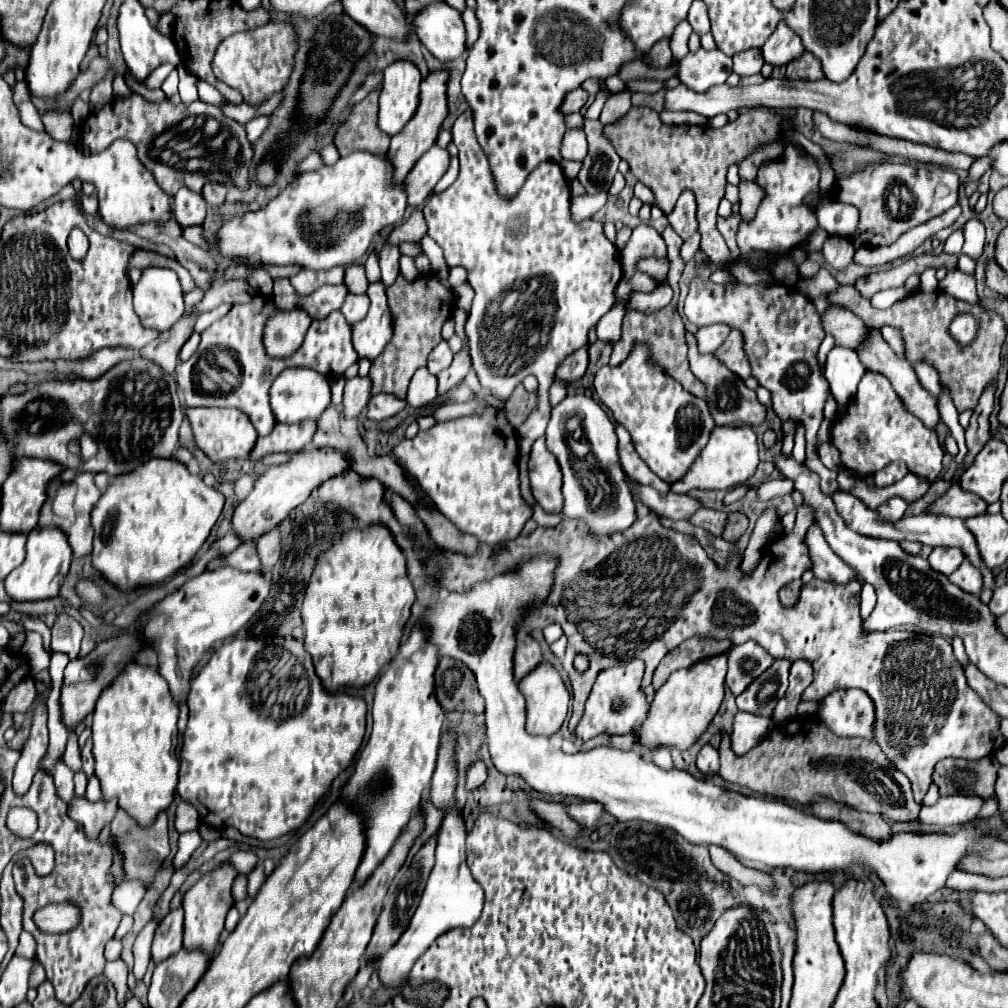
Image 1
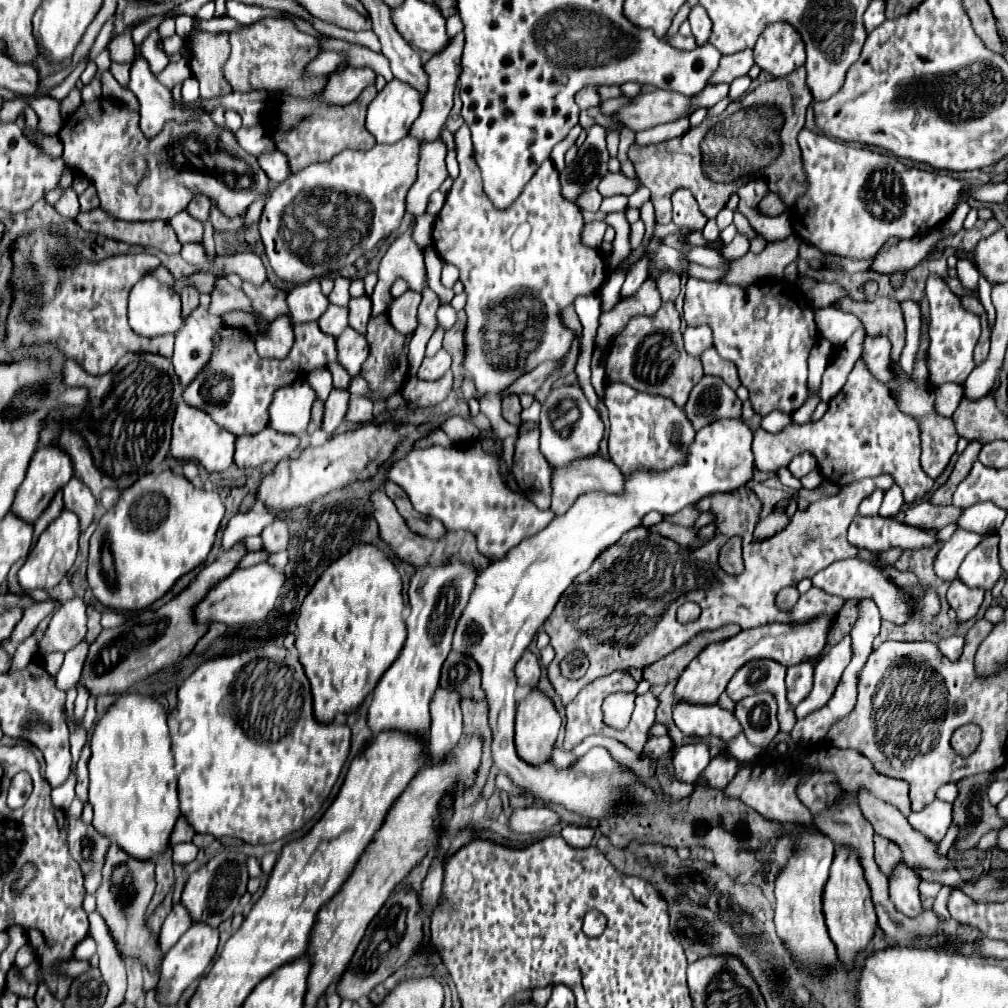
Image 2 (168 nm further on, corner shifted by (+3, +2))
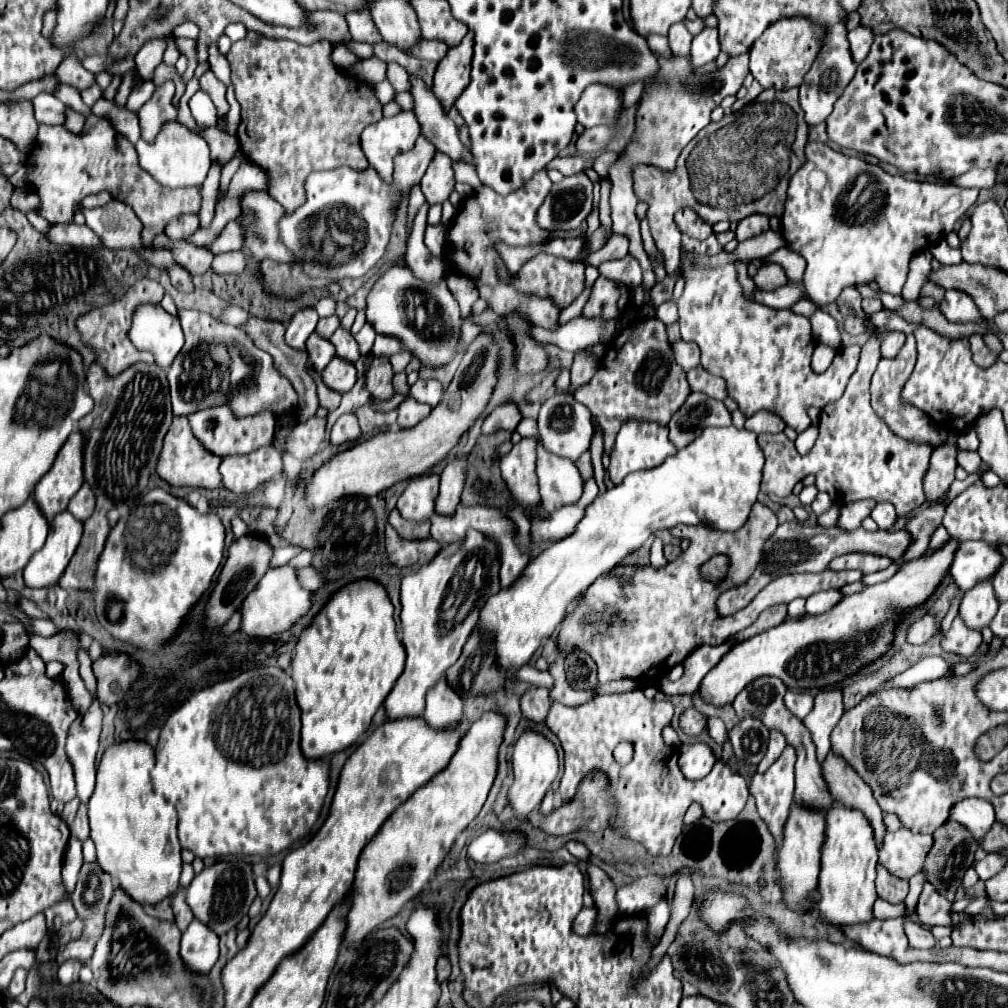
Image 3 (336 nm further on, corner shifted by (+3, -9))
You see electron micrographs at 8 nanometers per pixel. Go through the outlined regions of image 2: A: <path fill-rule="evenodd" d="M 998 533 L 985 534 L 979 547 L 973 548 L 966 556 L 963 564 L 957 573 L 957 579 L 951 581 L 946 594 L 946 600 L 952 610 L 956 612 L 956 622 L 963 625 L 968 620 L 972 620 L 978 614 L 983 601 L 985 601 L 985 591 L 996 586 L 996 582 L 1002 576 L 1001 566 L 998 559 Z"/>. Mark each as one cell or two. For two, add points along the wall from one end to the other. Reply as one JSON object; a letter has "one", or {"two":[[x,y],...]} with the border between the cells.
{"A":{"two":[[956,579],[967,587],[979,587],[984,591]]}}

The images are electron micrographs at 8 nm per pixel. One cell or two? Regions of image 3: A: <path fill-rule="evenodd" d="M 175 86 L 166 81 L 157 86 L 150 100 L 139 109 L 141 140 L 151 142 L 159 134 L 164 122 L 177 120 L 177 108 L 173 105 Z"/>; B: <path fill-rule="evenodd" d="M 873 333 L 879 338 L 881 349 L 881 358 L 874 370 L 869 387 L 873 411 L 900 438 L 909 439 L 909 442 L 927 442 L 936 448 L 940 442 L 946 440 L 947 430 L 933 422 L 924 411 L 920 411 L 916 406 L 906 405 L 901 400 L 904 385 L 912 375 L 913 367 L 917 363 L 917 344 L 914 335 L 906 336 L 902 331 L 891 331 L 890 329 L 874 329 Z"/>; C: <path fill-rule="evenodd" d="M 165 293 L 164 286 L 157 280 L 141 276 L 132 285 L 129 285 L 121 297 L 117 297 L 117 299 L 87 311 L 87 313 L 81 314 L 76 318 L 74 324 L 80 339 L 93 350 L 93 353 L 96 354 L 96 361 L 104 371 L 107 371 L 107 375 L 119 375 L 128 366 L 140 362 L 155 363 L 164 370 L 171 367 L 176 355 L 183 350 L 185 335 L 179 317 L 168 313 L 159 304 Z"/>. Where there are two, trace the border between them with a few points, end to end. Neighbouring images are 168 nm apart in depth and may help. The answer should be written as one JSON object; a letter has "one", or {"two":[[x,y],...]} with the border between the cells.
{"A":"one","B":{"two":[[906,336],[903,345],[894,356],[881,357]]},"C":{"two":[[158,304],[140,303],[132,311],[126,333],[139,350],[149,351],[155,362]]}}

